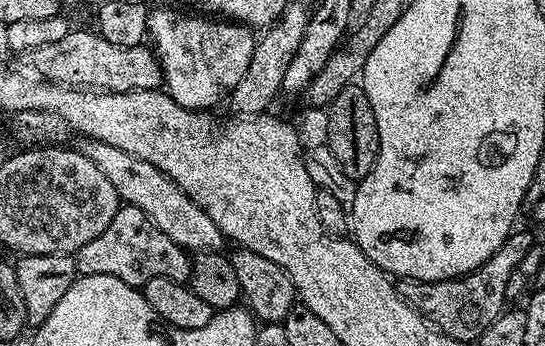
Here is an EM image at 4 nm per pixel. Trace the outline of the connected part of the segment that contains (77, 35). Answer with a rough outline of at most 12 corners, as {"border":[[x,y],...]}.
{"border":[[71,28],[36,54],[43,78],[107,93],[157,89],[155,54]]}

